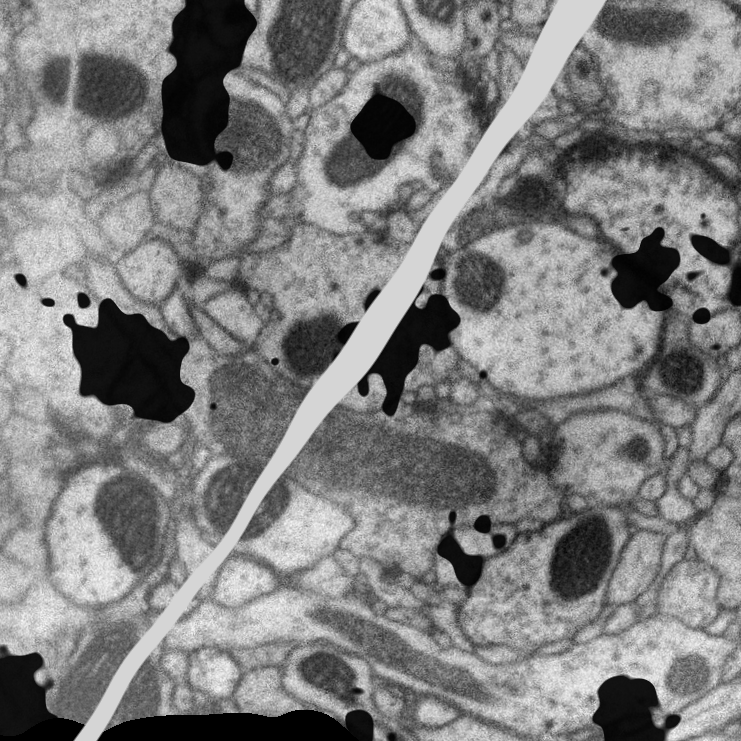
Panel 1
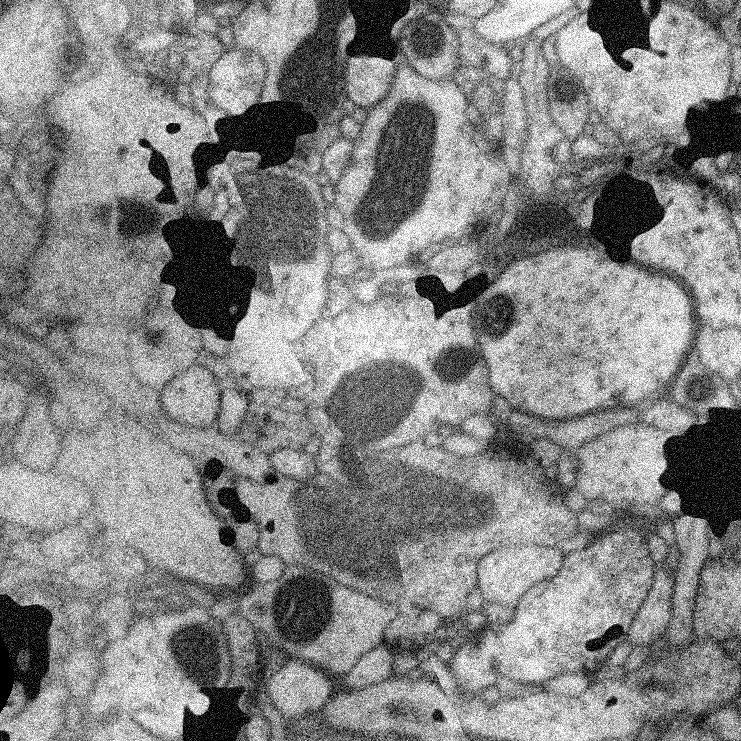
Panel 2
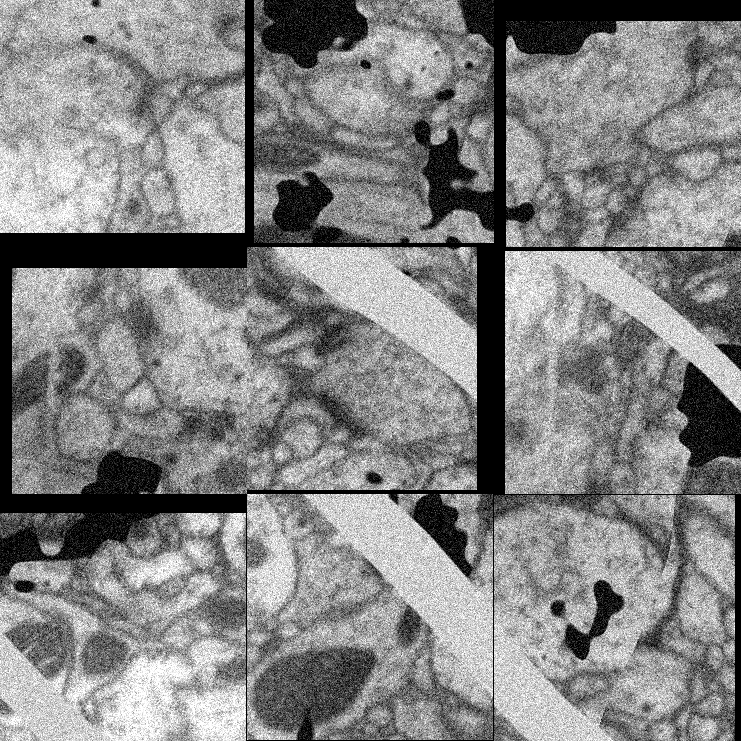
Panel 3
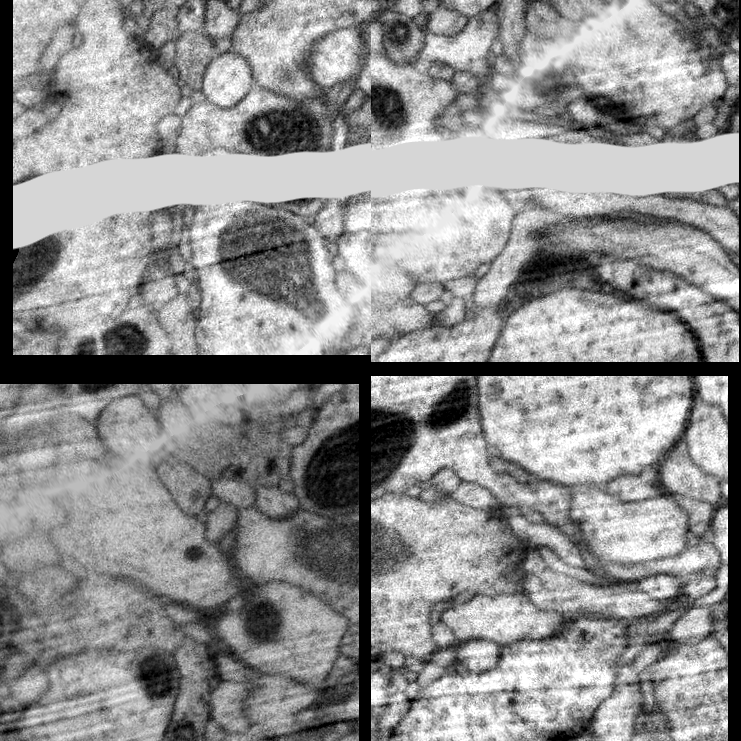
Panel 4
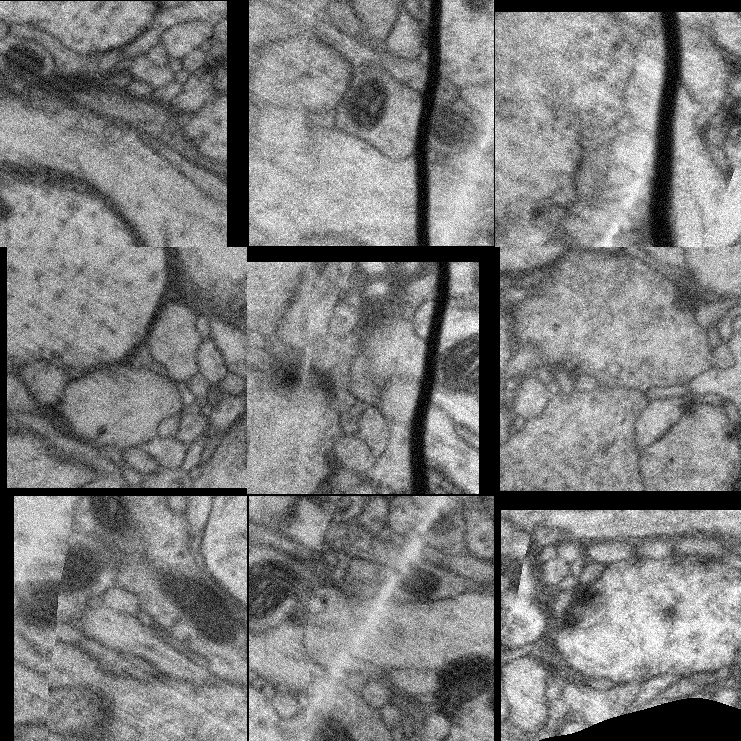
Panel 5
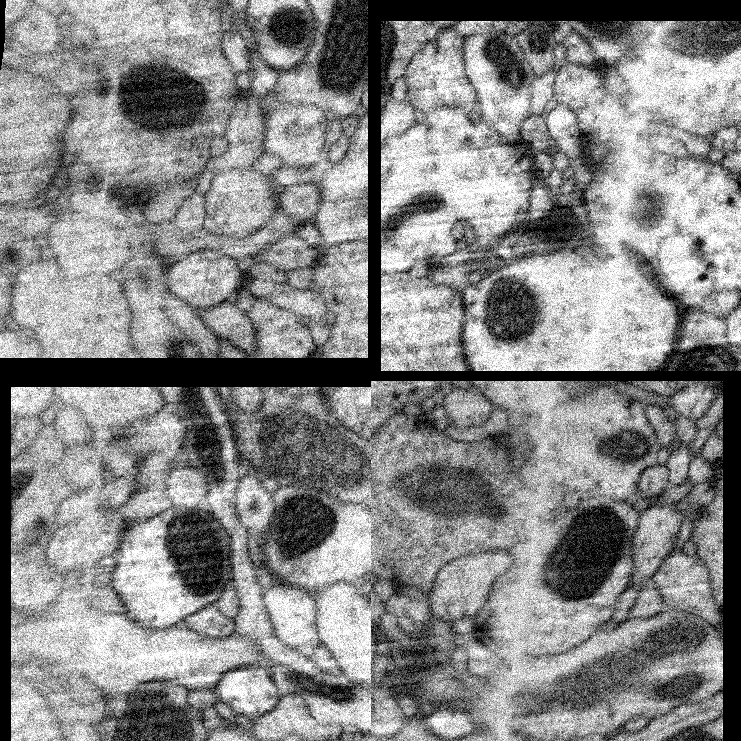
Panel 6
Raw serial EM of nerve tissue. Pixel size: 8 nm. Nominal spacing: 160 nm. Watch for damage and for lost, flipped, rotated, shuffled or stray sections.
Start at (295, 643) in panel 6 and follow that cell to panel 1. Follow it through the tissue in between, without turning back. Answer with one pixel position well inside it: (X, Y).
(242, 580)

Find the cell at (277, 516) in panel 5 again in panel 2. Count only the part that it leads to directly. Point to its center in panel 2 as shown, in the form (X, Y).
(421, 173)

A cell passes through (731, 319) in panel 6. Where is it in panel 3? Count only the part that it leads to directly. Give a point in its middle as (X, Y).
(700, 608)

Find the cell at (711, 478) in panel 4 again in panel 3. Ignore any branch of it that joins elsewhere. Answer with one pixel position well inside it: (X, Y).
(672, 634)

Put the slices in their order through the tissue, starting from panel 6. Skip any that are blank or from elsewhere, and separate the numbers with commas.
6, 1, 2, 4, 3, 5

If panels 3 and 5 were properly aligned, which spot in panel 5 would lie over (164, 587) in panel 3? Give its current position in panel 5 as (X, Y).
(383, 512)

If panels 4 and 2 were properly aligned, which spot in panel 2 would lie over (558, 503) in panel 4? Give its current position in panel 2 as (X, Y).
(571, 439)

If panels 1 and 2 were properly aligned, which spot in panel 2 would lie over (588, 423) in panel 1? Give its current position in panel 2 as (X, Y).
(612, 441)

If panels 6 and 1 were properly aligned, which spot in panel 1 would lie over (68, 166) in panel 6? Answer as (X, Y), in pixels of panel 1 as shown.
(29, 156)

